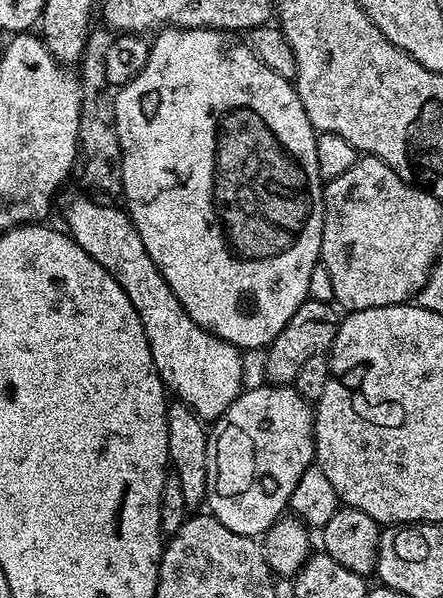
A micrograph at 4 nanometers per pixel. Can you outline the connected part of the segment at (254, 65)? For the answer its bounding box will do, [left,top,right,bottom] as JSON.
[113,27,325,351]

